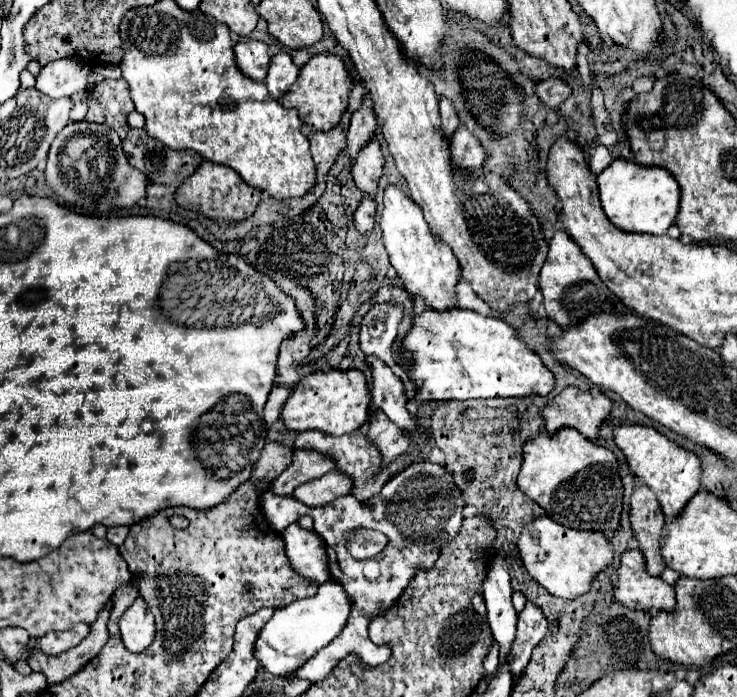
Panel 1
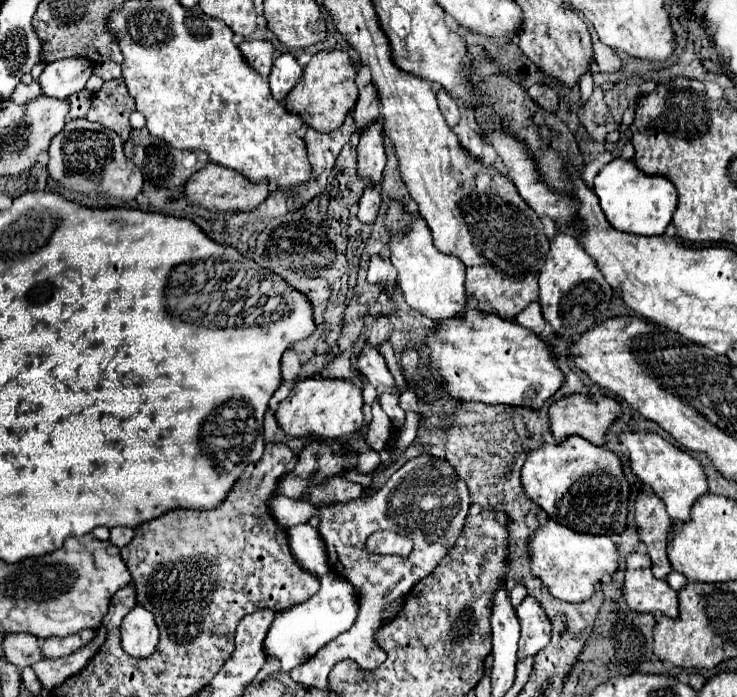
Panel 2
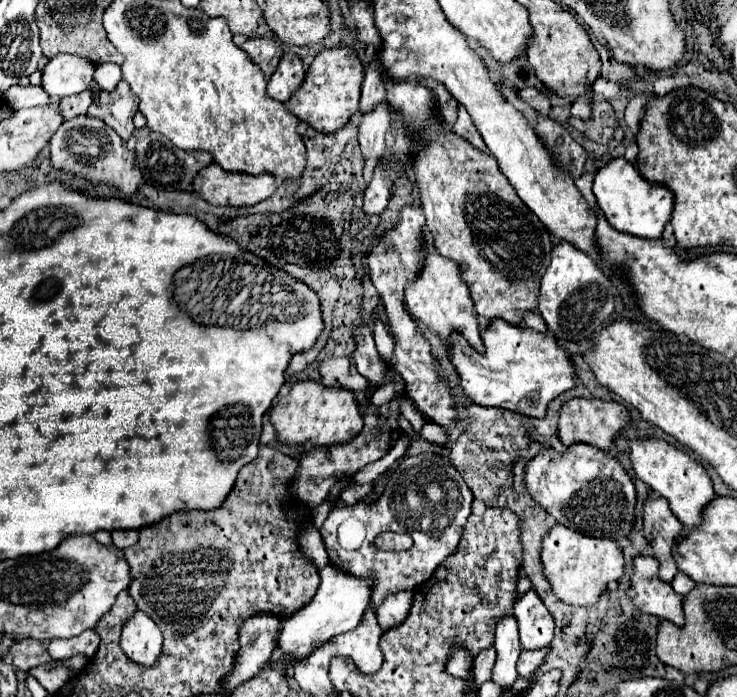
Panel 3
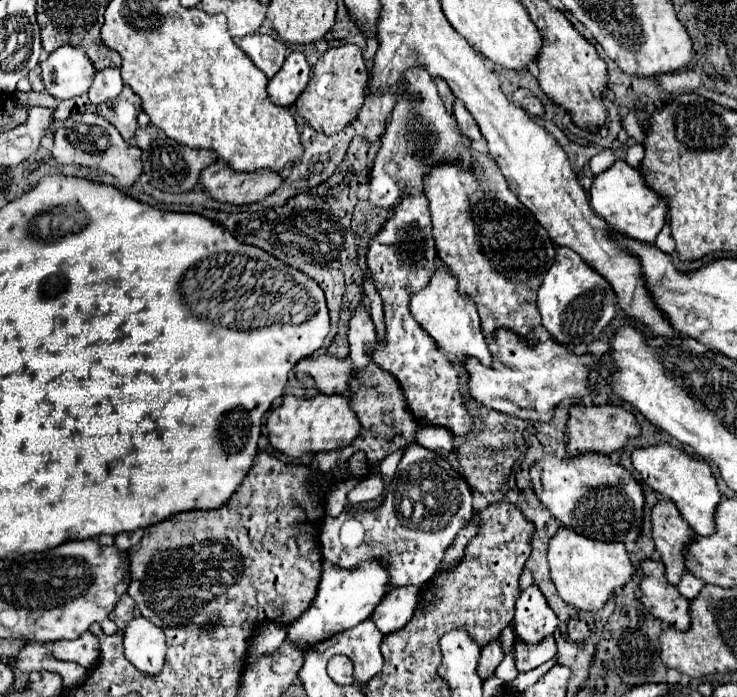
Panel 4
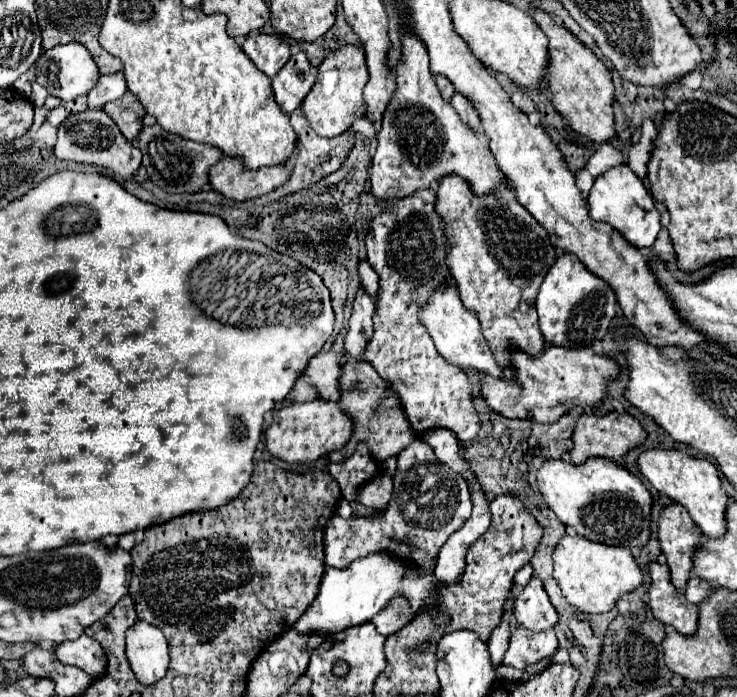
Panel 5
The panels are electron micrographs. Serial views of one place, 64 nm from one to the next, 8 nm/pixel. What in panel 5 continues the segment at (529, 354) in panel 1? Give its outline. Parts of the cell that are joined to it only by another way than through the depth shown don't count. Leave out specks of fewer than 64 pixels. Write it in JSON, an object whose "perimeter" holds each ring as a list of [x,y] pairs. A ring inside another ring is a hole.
{"perimeter":[[[550,344],[544,348],[544,352],[538,358],[532,358],[524,352],[512,352],[512,366],[514,366],[514,380],[516,384],[510,384],[506,378],[504,380],[496,380],[492,376],[484,376],[482,378],[482,394],[488,402],[488,406],[506,416],[506,418],[514,418],[514,420],[536,420],[542,424],[552,424],[556,422],[560,416],[568,414],[574,406],[582,406],[586,408],[596,408],[602,404],[602,398],[608,392],[608,382],[618,378],[618,362],[612,360],[606,354],[596,354],[592,348],[586,350],[566,350],[566,348],[552,348]]]}

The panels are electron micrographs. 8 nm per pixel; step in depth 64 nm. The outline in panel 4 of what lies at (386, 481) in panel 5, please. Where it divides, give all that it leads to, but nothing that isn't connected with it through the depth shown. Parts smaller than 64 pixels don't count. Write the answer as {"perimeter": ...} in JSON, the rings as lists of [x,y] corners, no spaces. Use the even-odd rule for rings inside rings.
{"perimeter":[[[372,474],[372,476],[360,480],[354,490],[350,490],[348,500],[352,506],[356,506],[360,502],[376,500],[380,496],[386,496],[386,482],[384,482],[382,474]]]}

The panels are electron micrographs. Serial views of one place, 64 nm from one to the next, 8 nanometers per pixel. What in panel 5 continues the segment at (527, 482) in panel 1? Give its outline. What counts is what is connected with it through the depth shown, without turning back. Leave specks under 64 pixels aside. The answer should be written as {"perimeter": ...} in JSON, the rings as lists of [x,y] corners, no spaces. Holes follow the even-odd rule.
{"perimeter":[[[546,460],[538,472],[538,488],[546,504],[570,532],[592,542],[624,548],[644,546],[650,540],[650,510],[654,498],[632,472],[614,460],[588,460],[584,466]]]}

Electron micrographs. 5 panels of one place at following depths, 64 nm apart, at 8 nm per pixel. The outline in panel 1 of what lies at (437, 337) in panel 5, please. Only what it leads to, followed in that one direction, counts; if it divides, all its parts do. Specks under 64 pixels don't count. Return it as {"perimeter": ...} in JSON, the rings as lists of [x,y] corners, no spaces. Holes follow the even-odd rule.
{"perimeter":[[[388,186],[384,190],[384,212],[380,218],[380,228],[384,232],[384,246],[390,254],[390,264],[402,280],[404,290],[410,296],[422,298],[430,310],[444,312],[456,308],[454,288],[460,282],[460,262],[446,244],[434,240],[420,206],[412,202],[398,186]]]}

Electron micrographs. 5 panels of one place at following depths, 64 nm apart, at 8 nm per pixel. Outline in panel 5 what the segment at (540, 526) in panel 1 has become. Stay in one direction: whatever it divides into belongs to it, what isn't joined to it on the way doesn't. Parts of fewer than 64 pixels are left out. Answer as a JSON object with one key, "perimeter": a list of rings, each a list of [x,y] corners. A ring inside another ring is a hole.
{"perimeter":[[[570,534],[562,536],[554,550],[554,578],[558,580],[564,598],[586,614],[610,612],[622,594],[636,590],[644,582],[642,568],[628,548],[612,548]]]}

